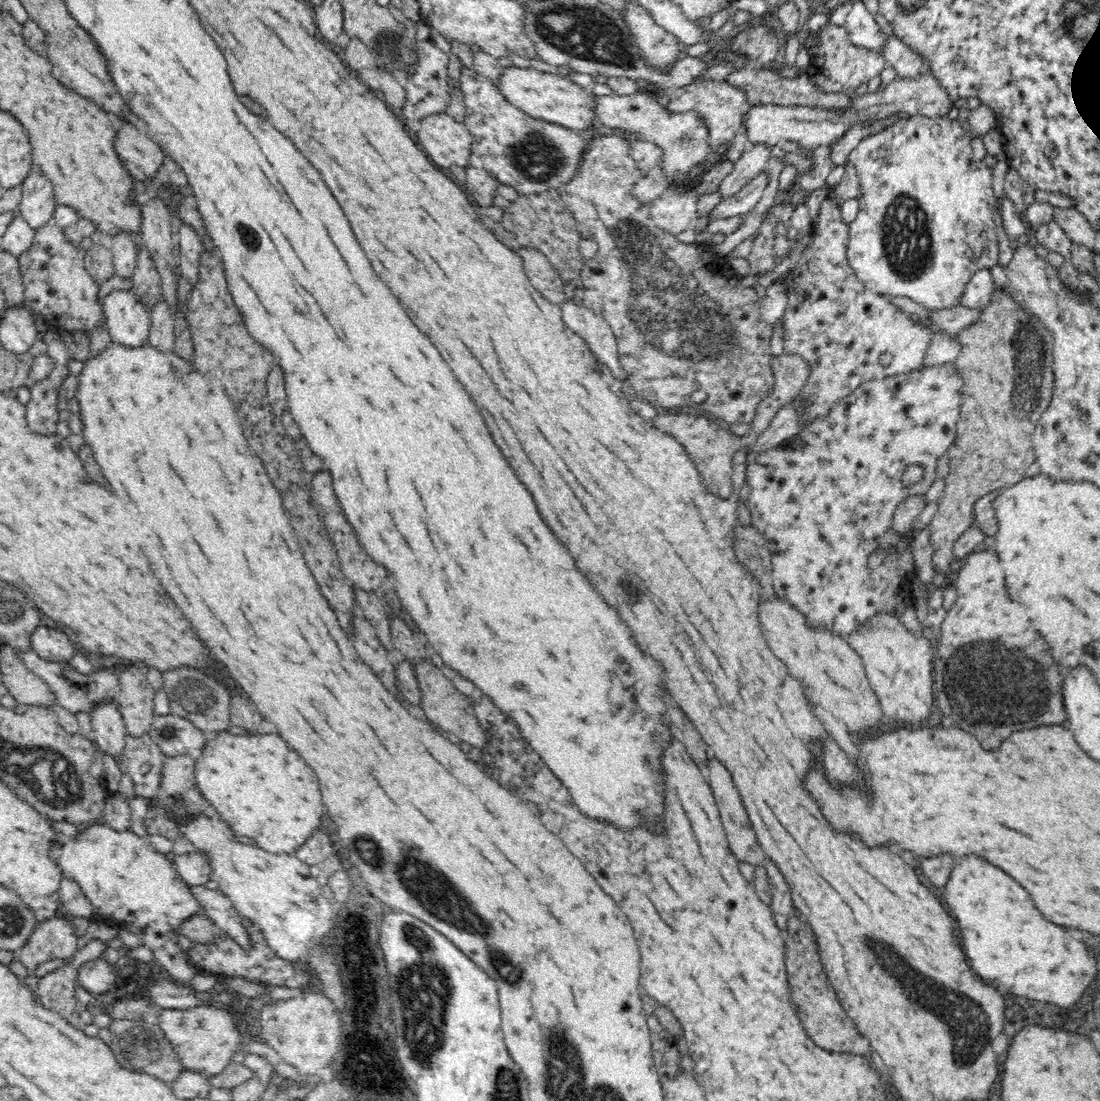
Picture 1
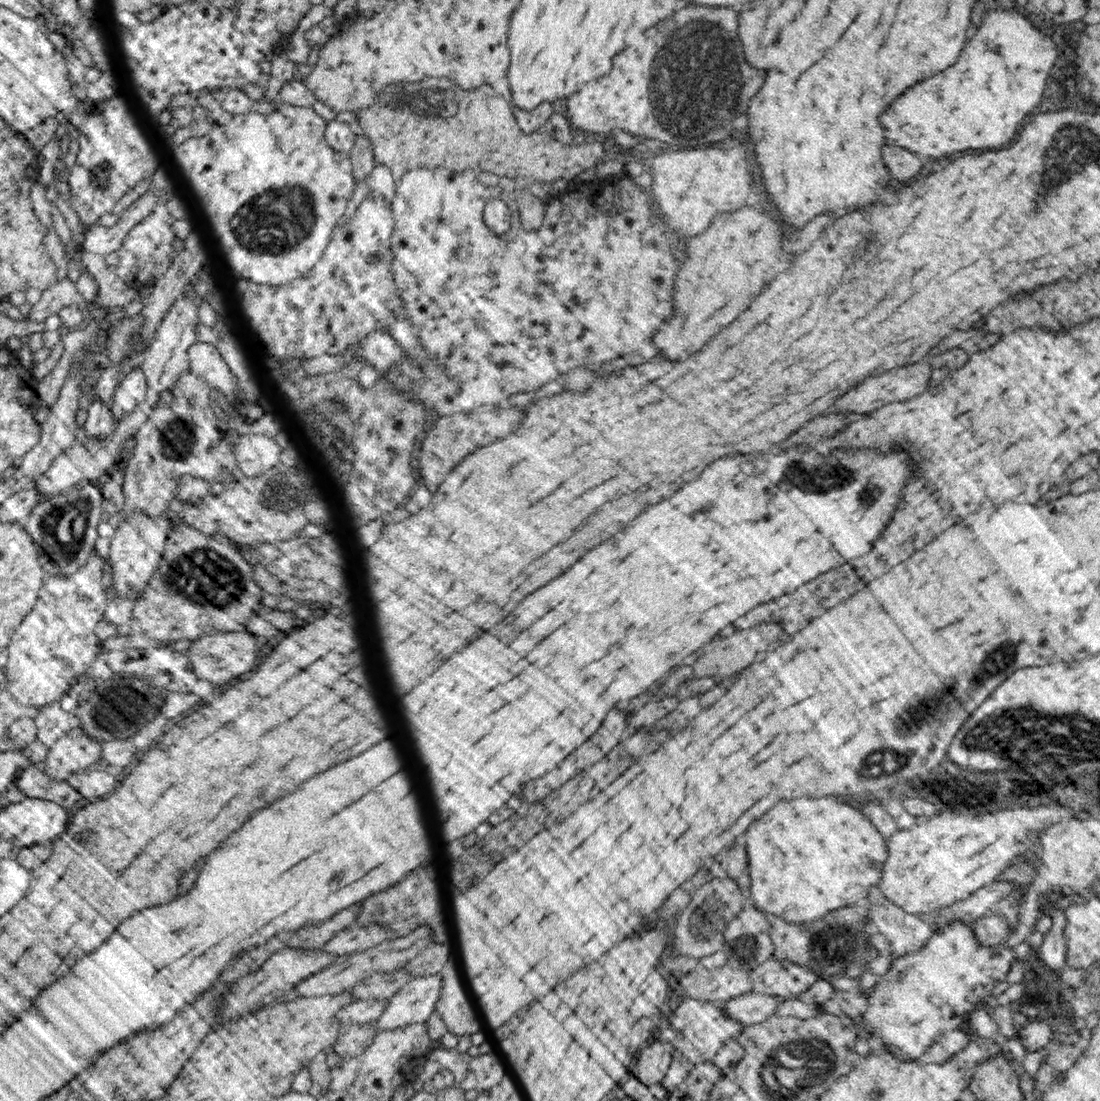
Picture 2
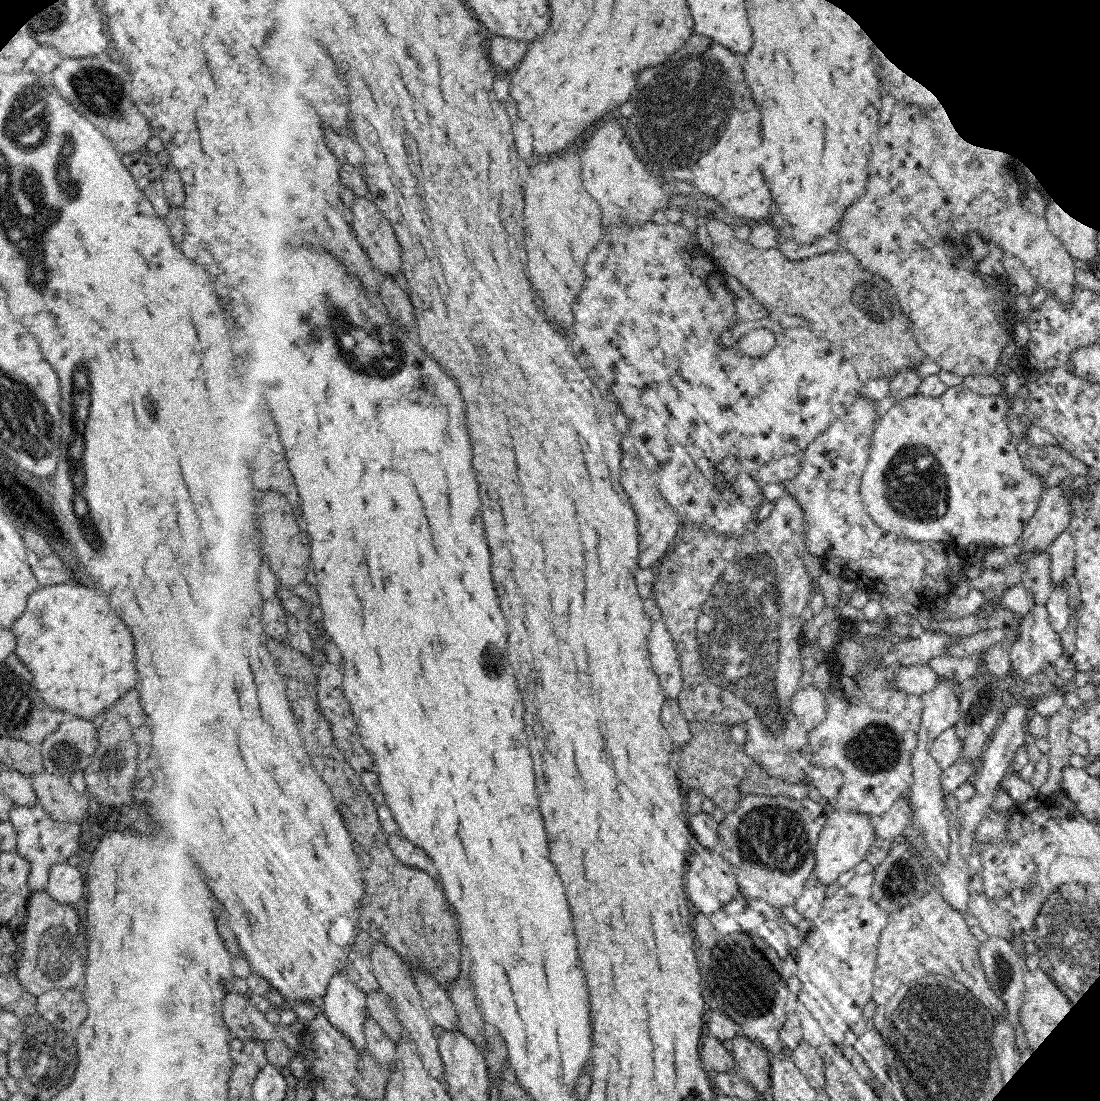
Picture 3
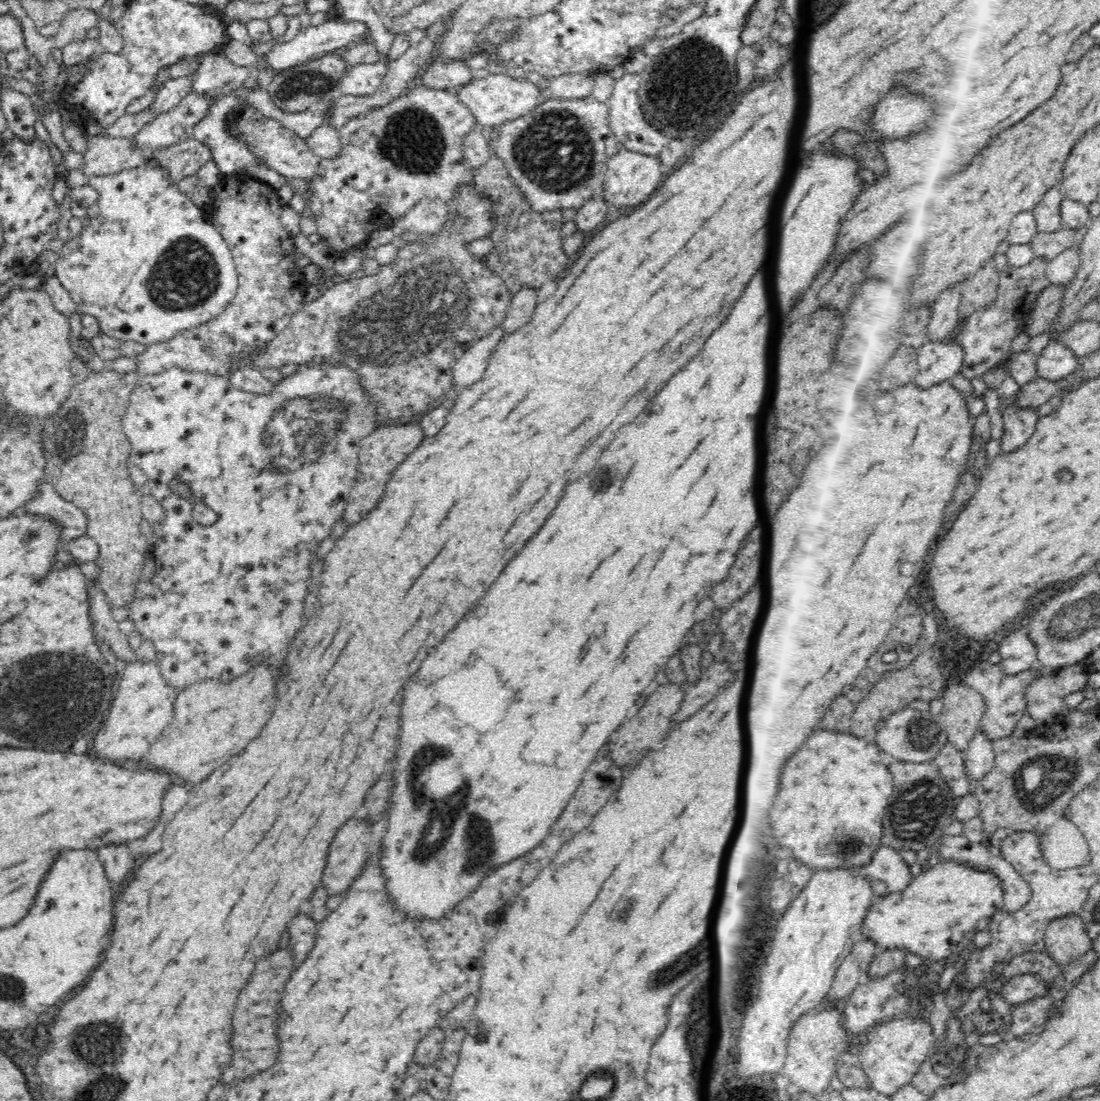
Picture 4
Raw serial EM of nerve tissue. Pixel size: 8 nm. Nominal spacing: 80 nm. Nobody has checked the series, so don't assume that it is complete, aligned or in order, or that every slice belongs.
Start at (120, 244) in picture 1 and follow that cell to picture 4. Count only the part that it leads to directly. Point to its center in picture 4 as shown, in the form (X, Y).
(945, 319)

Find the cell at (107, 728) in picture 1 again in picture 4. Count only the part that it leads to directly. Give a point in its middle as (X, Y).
(979, 759)

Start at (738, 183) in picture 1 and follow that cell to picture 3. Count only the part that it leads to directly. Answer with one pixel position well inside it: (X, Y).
(916, 679)

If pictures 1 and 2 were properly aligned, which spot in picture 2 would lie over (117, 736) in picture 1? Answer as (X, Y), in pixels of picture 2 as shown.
(746, 1004)

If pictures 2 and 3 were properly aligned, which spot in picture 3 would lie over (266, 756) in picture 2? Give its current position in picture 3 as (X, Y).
(626, 942)

